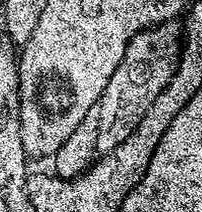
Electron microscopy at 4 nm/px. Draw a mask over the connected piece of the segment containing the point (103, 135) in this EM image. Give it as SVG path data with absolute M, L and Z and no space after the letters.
M172 19L160 25L154 25L151 29L143 29L141 33L135 33L132 36L94 110L97 154L103 155L114 151L114 147L118 147L131 135L134 127L142 119L142 115L146 115L150 103L158 99L158 95L162 93L162 87L166 87L166 83L172 78L176 70L176 62L180 60L181 44L181 26Z

